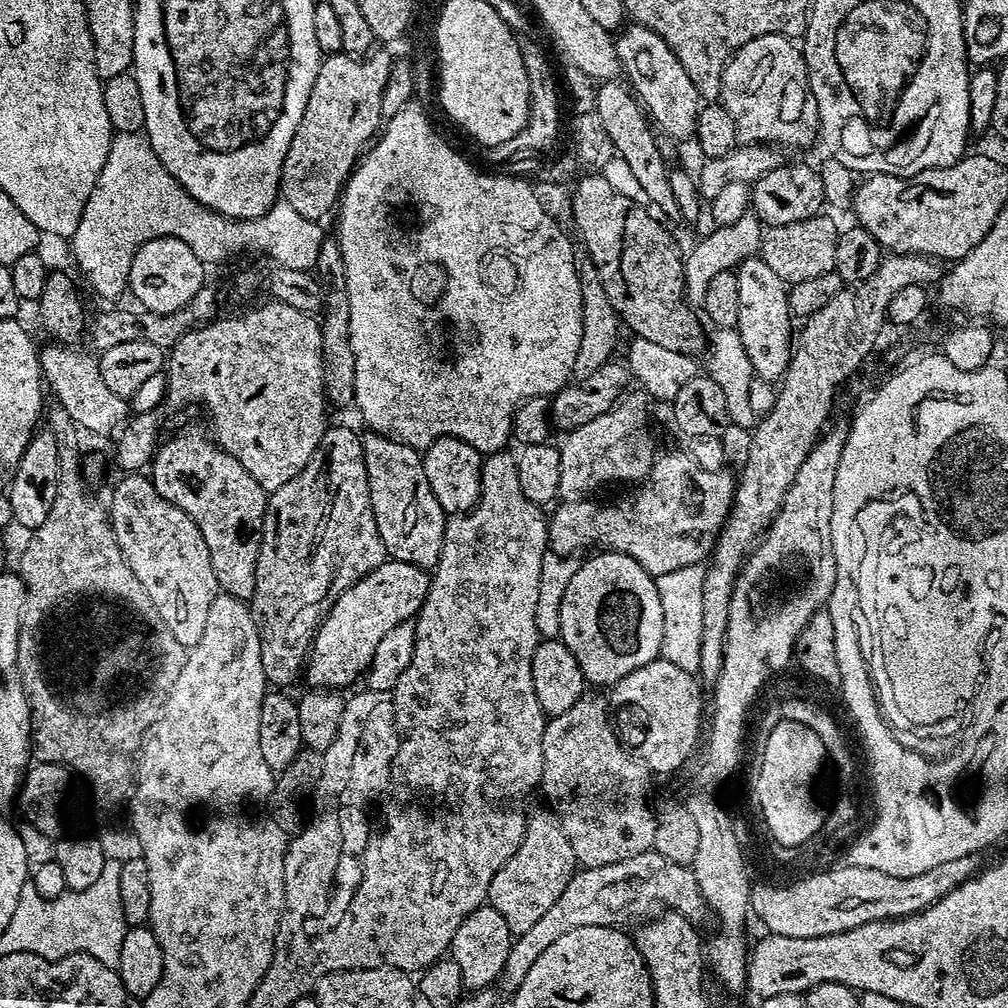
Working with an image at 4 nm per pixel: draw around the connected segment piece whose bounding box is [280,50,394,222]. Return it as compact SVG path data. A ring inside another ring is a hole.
M369 51L363 58L356 54L328 54L320 61L318 78L314 78L302 122L298 122L298 130L290 142L290 150L286 152L286 162L280 175L280 196L287 204L294 206L294 210L298 210L302 218L320 222L331 208L333 211L337 207L348 177L352 175L366 145L381 127L382 94L390 78L394 60L386 53L376 51Z

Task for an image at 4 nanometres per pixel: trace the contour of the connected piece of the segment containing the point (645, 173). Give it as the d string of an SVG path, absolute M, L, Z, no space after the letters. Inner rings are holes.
M603 81L597 87L597 112L602 118L606 132L613 141L615 153L630 166L634 178L642 186L645 199L656 206L656 210L663 212L676 212L676 203L673 190L670 187L670 168L666 166L663 154L660 152L658 142L654 136L655 129L644 112L643 107L636 100L635 95L619 81Z

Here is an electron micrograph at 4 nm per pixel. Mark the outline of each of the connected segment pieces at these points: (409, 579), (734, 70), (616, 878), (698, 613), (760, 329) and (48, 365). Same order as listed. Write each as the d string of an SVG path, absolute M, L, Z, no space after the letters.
M391 558L385 559L382 566L354 582L354 586L350 586L338 597L312 636L312 646L306 661L306 680L308 676L309 685L312 688L344 690L347 684L354 683L359 676L361 679L371 668L374 650L385 634L394 630L394 626L412 620L419 613L420 607L424 605L429 583L430 576L425 569Z
M766 34L762 38L754 38L750 42L746 42L746 46L742 46L728 60L728 65L724 68L722 74L722 86L720 87L719 103L723 104L726 111L730 114L730 118L734 118L734 126L736 127L737 137L746 144L766 144L769 146L781 146L785 144L788 148L808 148L812 143L817 143L818 133L820 131L820 119L818 118L818 106L814 102L814 94L812 87L808 84L808 67L804 65L804 54L799 47L796 48L791 39L780 34Z
M653 850L634 854L634 858L626 858L626 862L614 862L610 866L581 867L572 873L570 882L566 882L566 890L558 894L554 906L550 906L550 910L546 910L546 914L542 914L542 918L526 930L526 934L513 939L510 954L506 954L506 966L498 981L499 987L515 990L522 986L522 978L530 974L530 966L538 962L538 954L569 930L578 926L615 928L628 926L624 924L635 925L647 922L665 910L682 914L693 922L699 921L700 915L705 915L706 905L689 865L670 862L670 858L662 858L662 854Z
M703 563L670 570L670 574L655 577L658 598L662 602L662 646L660 656L674 662L681 670L699 673L702 658L702 582L706 578Z
M759 255L742 261L735 269L738 278L738 322L735 331L742 340L746 356L761 381L776 382L783 377L792 360L794 315L788 304L789 285L785 284Z
M48 342L45 348L43 345L39 349L43 383L51 395L52 392L56 395L53 397L59 404L66 406L66 411L70 418L74 418L77 429L85 433L93 432L96 436L104 436L112 431L115 433L129 419L129 401L106 387L97 357L91 351L79 352L78 349L80 348L57 342Z

